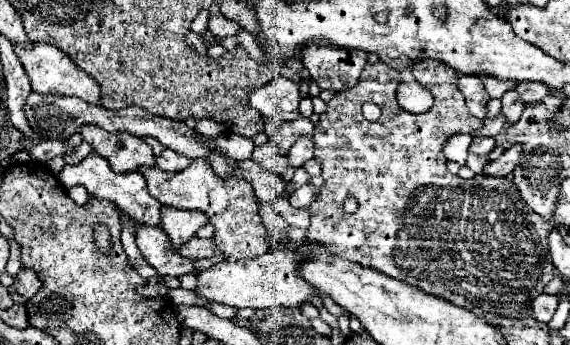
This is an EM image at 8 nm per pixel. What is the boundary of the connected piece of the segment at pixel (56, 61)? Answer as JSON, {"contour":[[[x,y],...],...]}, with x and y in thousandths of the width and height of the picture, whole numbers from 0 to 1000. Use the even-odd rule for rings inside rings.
{"contour":[[[60,125],[56,148],[39,148],[32,142],[28,159],[35,165],[53,235],[56,235],[56,264],[67,270],[95,270],[95,275],[130,275],[158,304],[175,304],[175,258],[172,241],[165,235],[165,223],[158,223],[154,212],[147,212],[133,183],[126,183],[126,171],[105,148],[95,130],[84,125]]]}

